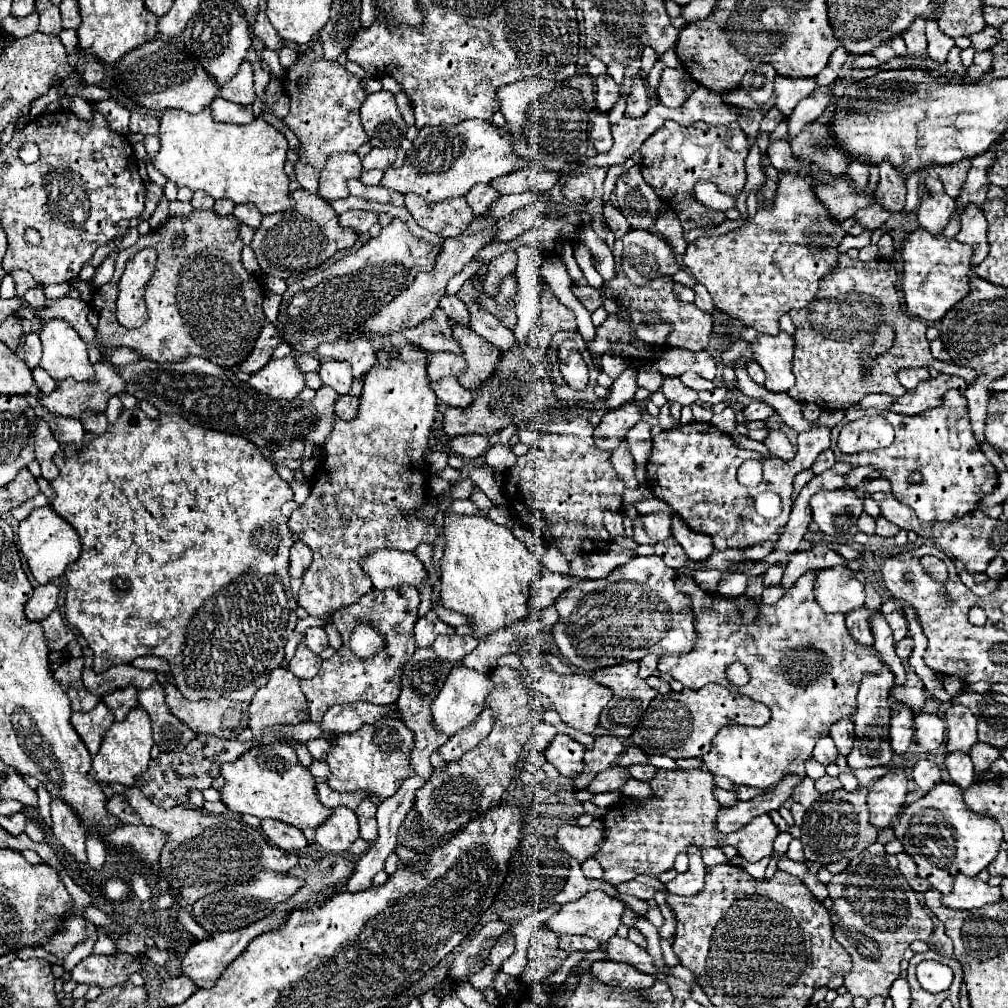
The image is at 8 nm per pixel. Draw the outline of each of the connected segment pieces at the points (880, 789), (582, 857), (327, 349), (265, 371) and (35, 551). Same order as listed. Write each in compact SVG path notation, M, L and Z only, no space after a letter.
M895 769L893 773L871 781L867 785L867 791L871 825L877 829L891 827L893 819L899 815L899 809L905 805L905 795L909 791L909 783L903 769Z
M595 819L595 823L589 827L561 825L557 829L557 841L565 853L575 857L579 863L583 863L597 855L603 843L603 831L605 831L605 825L601 819Z
M367 337L322 343L313 354L319 361L347 361L353 367L353 379L361 379L375 365L375 353Z
M293 355L269 361L263 369L251 375L251 387L277 399L295 399L305 387L305 373L295 363Z
M51 505L33 509L31 515L19 523L17 537L19 537L19 549L21 549L23 557L27 559L29 571L39 583L49 583L49 581L61 577L65 567L69 563L77 561L77 557L81 553L81 541L79 541L77 531L65 519L61 519Z

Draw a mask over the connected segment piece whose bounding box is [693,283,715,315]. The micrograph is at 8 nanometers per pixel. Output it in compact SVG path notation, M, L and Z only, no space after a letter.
M699 283L693 287L693 291L695 291L695 295L697 295L697 297L695 297L695 305L697 305L697 309L701 309L701 311L713 315L715 305L713 305L713 301L711 301L709 291L707 291L703 285L699 285Z

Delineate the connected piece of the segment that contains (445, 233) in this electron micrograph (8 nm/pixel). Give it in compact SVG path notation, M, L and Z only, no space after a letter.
M405 195L405 207L413 215L419 227L441 237L457 237L475 219L465 197L449 197L435 205L425 205L419 195Z

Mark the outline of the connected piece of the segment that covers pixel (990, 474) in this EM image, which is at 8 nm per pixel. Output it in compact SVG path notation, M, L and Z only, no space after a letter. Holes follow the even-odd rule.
M949 391L945 395L943 405L923 411L915 417L899 417L893 411L881 409L863 409L857 403L845 409L845 417L831 429L831 451L837 461L853 463L855 467L873 465L883 473L885 479L891 481L892 492L899 501L915 511L921 521L957 521L967 513L975 511L975 503L979 503L985 495L989 495L997 485L997 471L981 453L967 415L967 399L959 391ZM865 415L881 415L885 417L893 429L895 440L887 448L863 451L857 455L845 455L837 447L837 437L851 421ZM919 471L921 481L915 483L911 473Z

